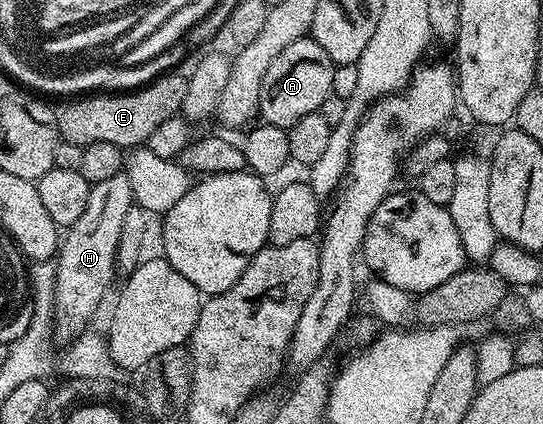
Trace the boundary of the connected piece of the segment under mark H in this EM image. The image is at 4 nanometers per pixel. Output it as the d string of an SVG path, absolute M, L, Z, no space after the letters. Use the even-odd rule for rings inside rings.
M119 172L90 188L83 215L64 230L55 258L57 274L53 288L55 325L60 332L62 329L73 335L83 327L81 325L86 326L102 298L103 289L114 284L113 273L118 272L116 247L122 234L123 219L133 204L131 183L124 172Z

